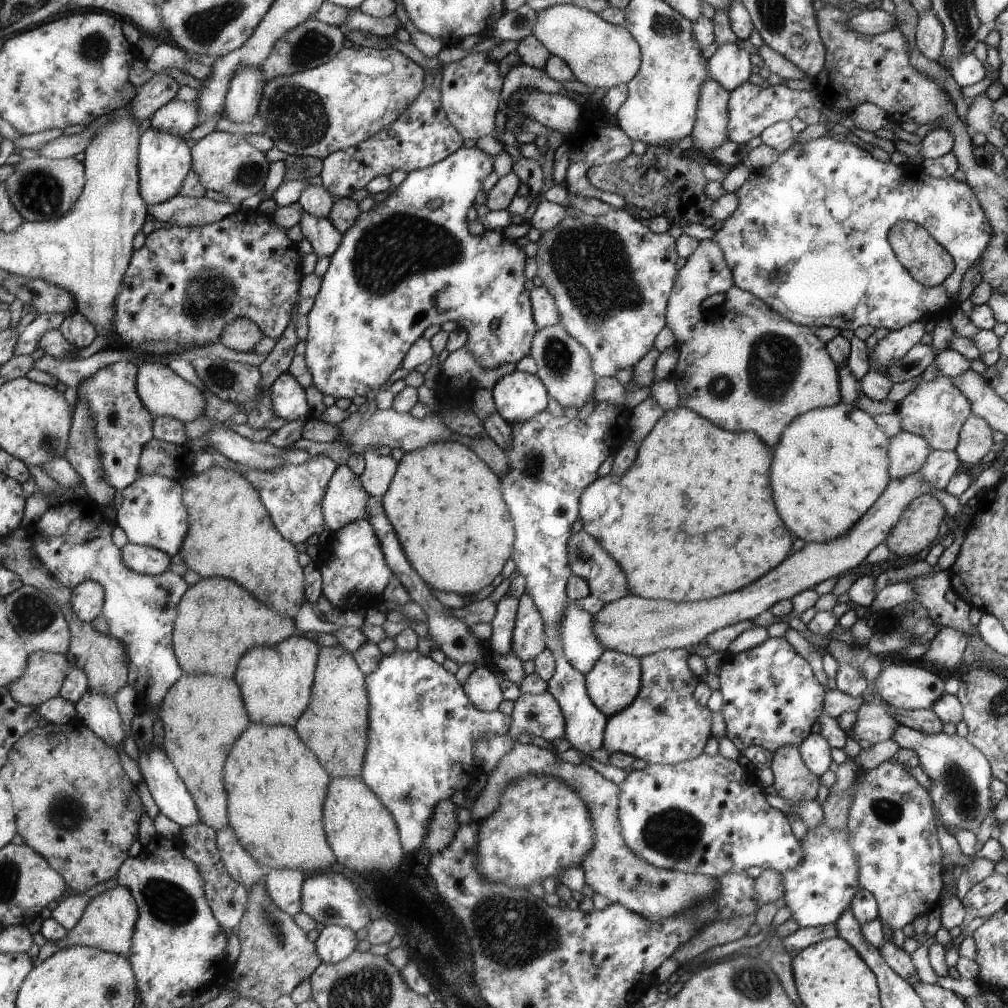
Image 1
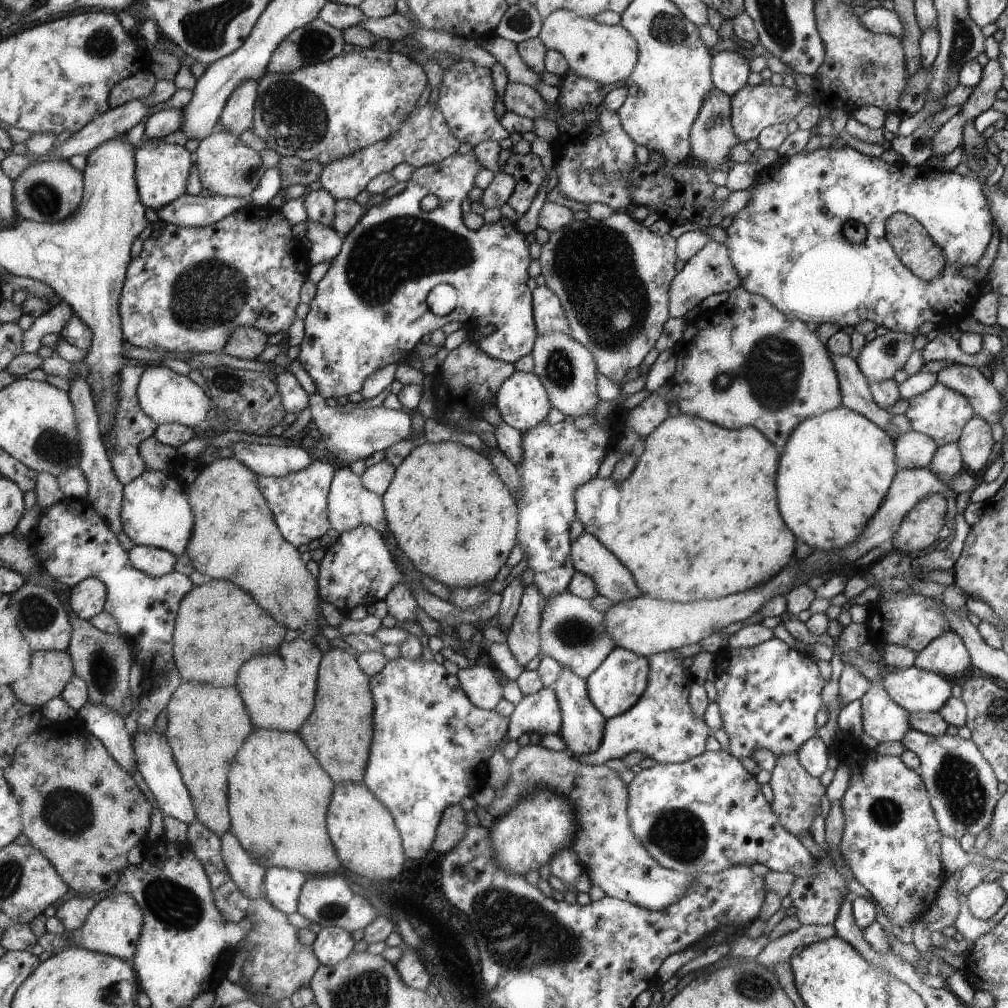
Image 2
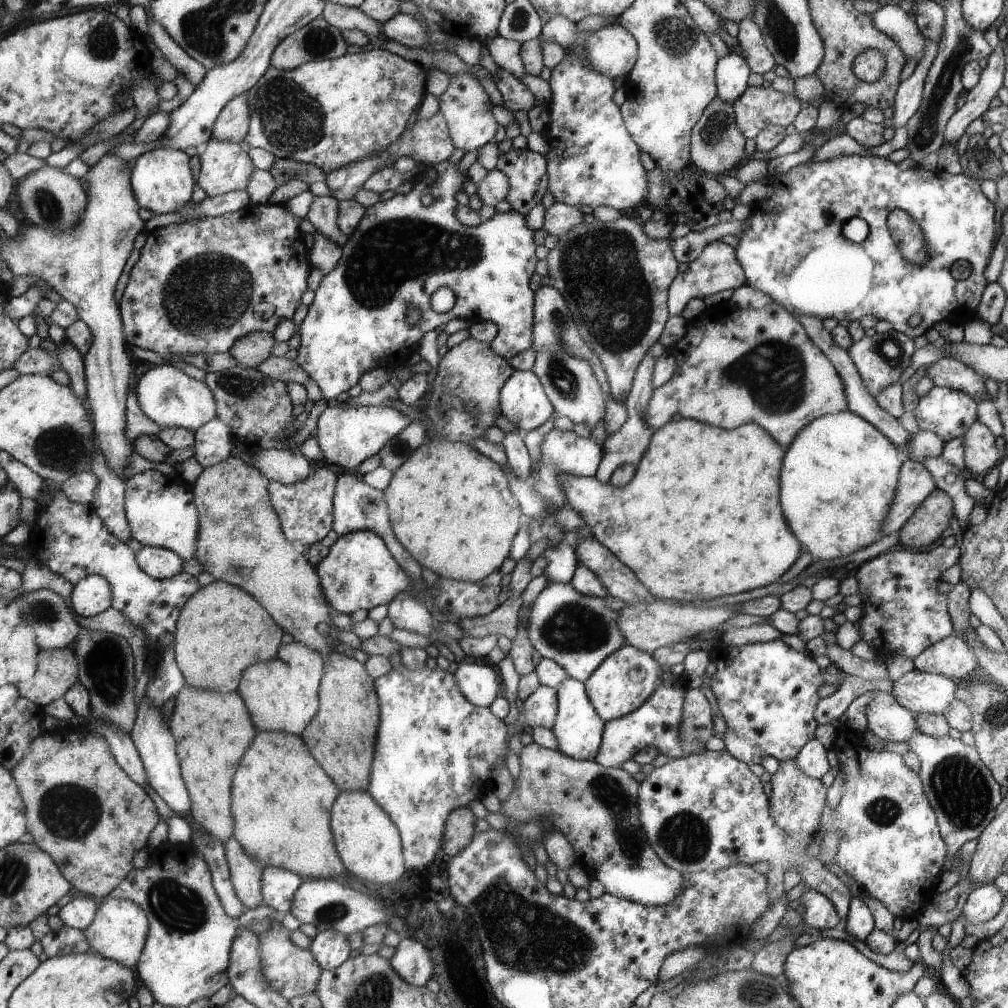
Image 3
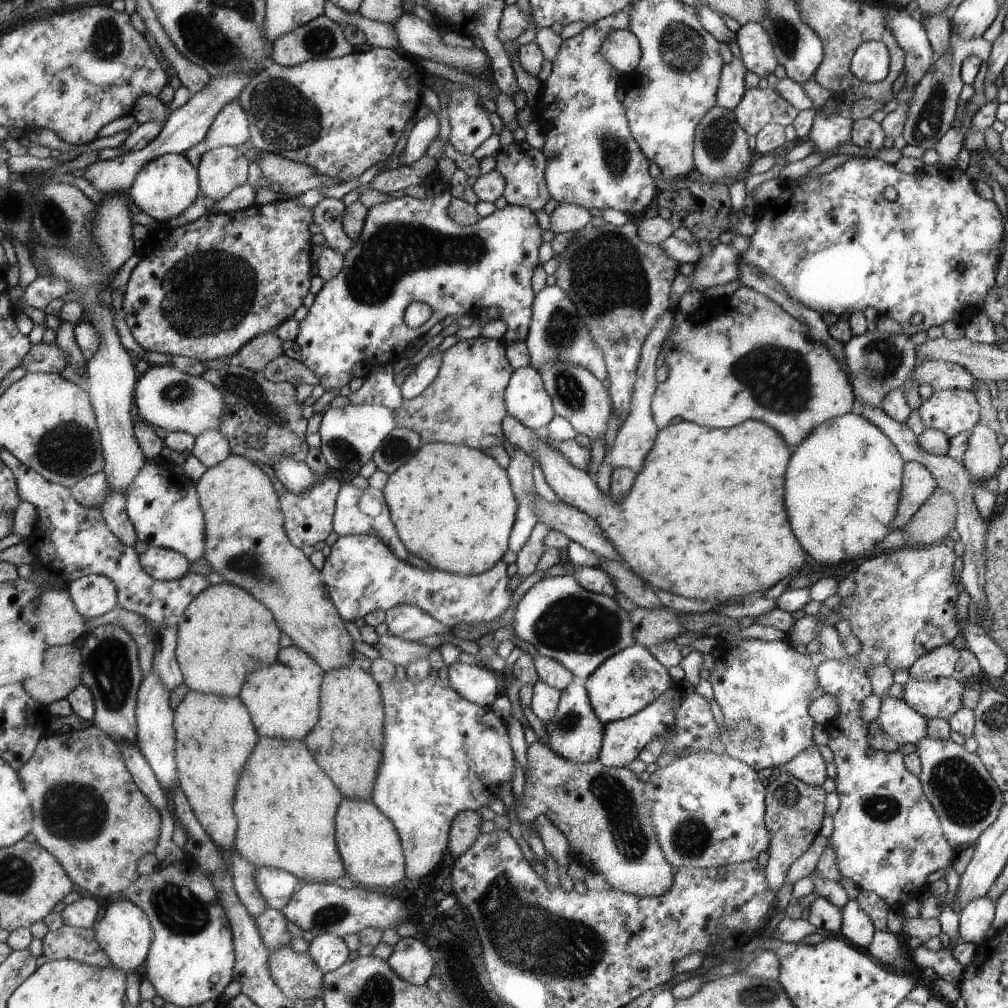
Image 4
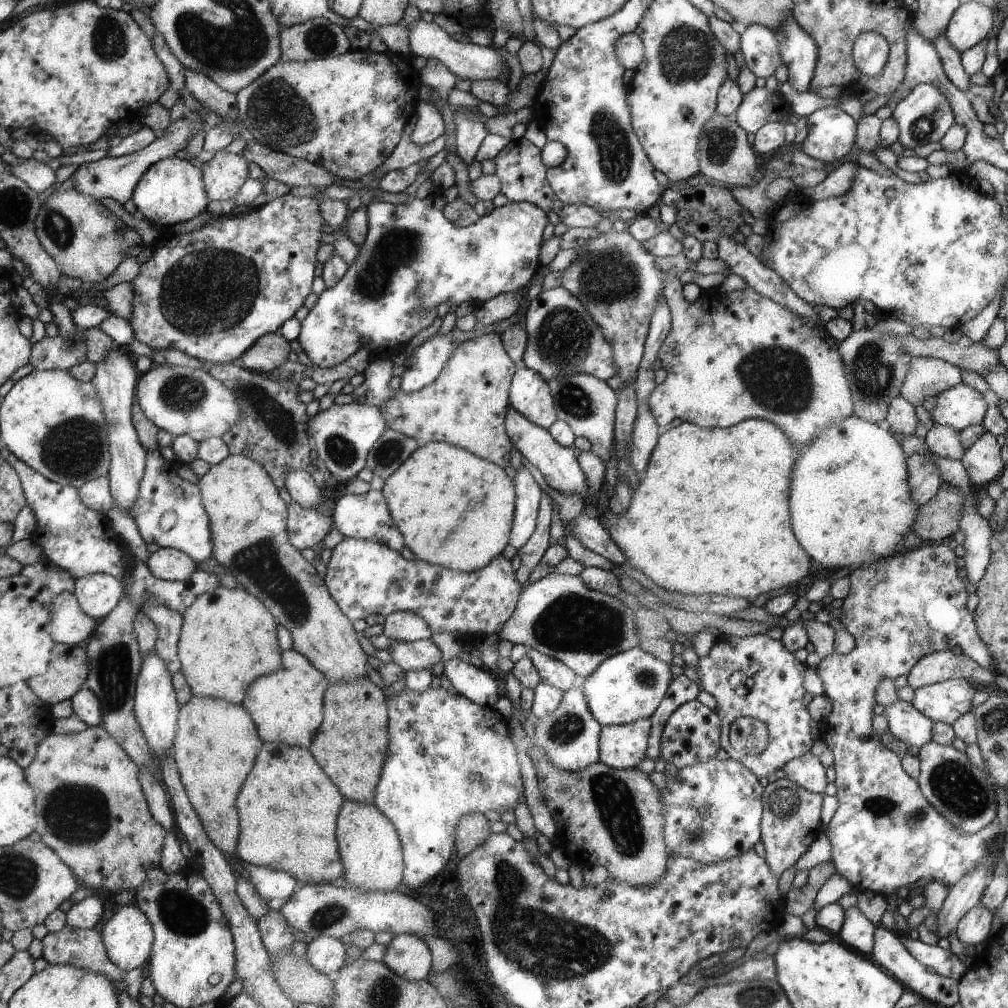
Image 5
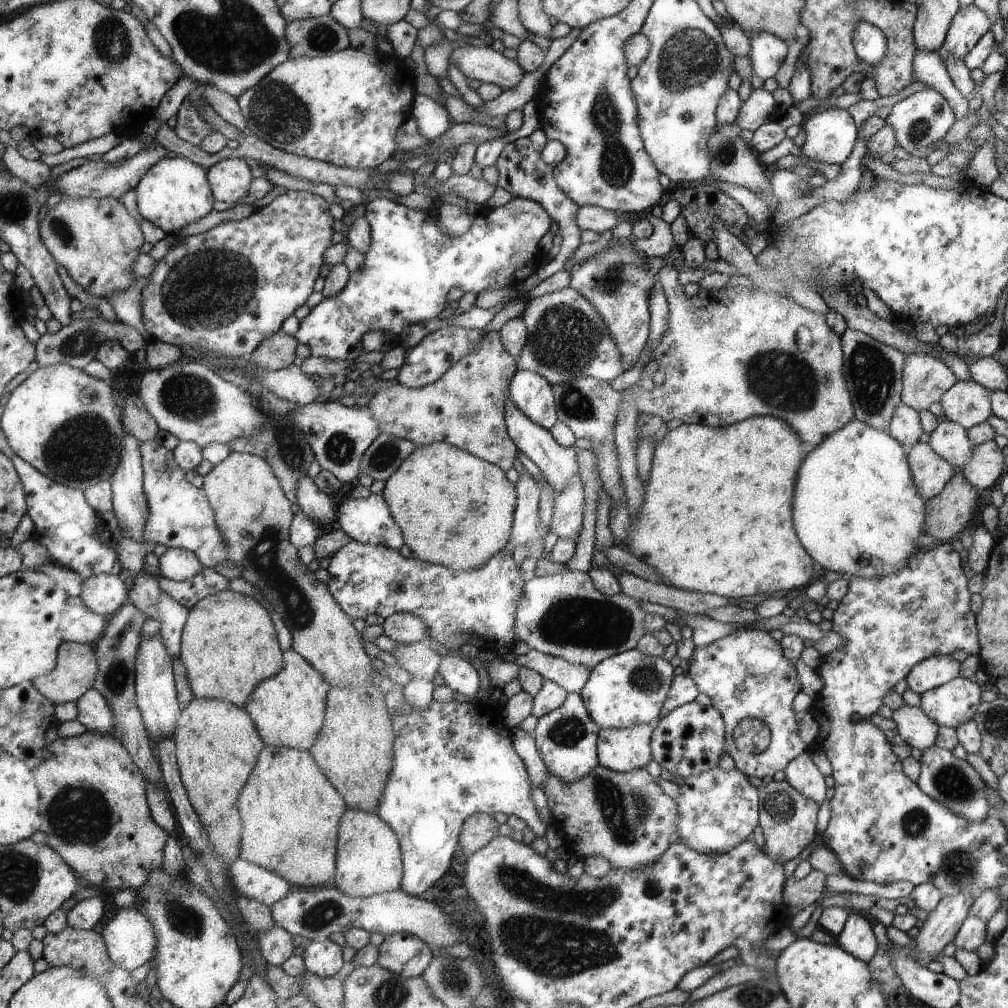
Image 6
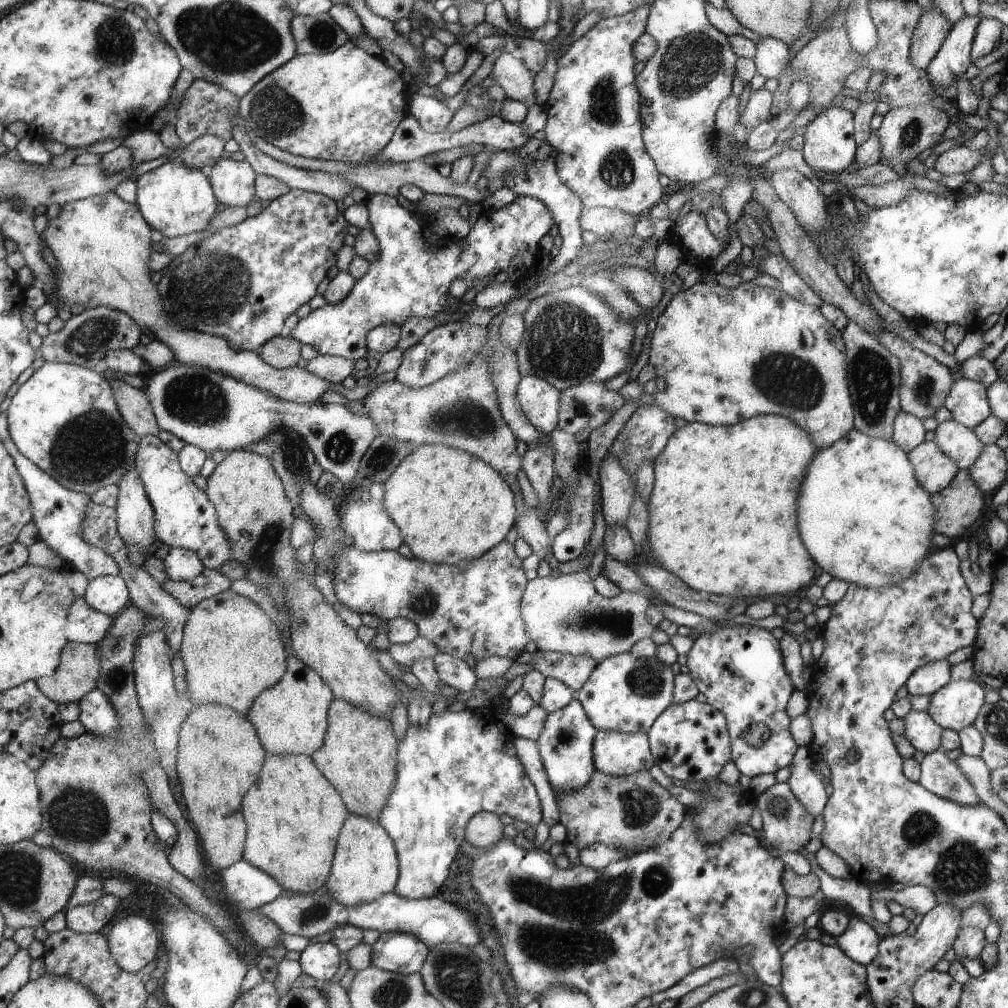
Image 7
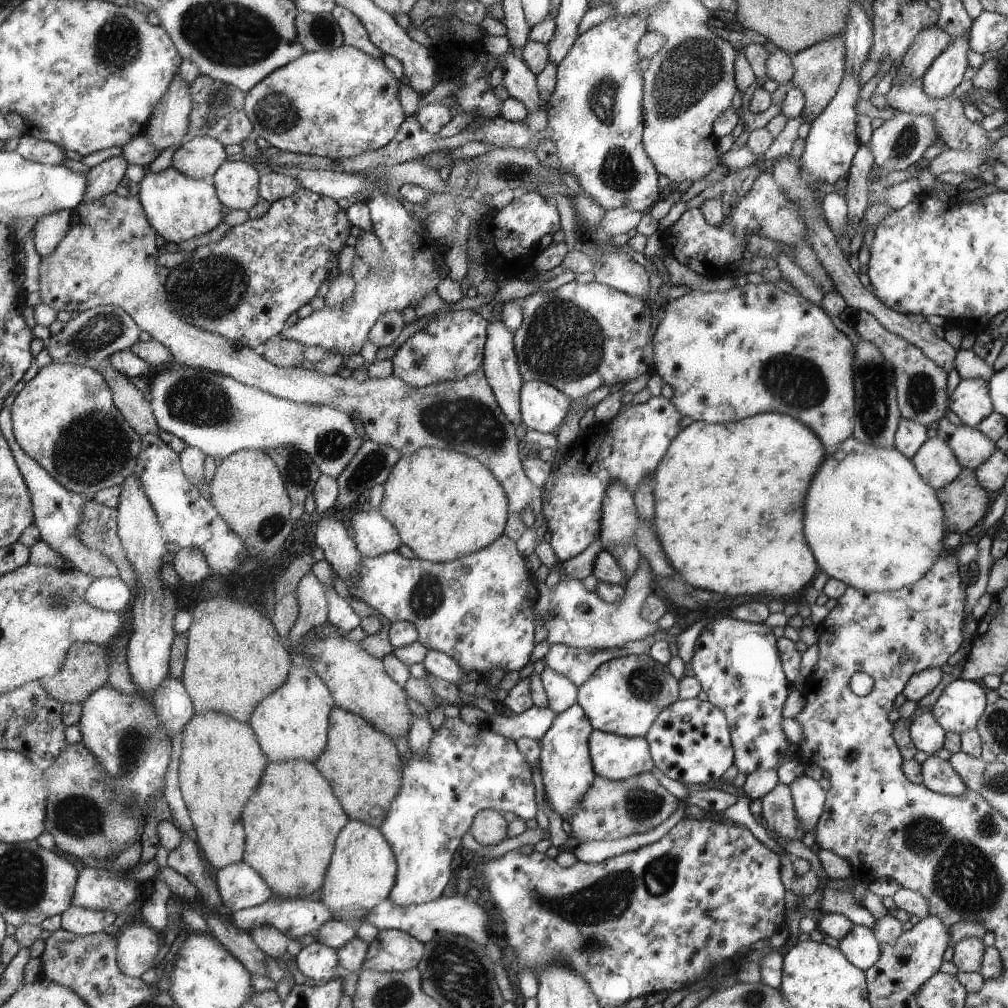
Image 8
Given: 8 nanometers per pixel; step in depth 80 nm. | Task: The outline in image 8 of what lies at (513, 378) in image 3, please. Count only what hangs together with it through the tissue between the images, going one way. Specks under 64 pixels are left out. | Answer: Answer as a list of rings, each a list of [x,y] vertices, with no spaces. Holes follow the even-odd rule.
[[[530,380],[520,386],[520,420],[527,429],[553,433],[567,412],[567,404],[568,396],[544,382]]]

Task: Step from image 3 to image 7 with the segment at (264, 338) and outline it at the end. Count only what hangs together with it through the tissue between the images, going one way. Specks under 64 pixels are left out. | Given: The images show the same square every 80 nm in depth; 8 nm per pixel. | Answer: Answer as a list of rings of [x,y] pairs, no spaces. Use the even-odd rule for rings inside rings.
[[[282,334],[265,343],[260,355],[265,362],[278,369],[294,367],[301,362],[301,348],[303,343],[293,337]]]

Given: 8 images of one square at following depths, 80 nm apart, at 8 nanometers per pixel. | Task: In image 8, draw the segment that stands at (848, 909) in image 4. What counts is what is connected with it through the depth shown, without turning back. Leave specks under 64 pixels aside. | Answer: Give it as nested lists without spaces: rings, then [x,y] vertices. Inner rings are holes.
[[[854,925],[839,942],[838,949],[847,959],[862,971],[875,964],[880,950],[872,930],[862,925]]]

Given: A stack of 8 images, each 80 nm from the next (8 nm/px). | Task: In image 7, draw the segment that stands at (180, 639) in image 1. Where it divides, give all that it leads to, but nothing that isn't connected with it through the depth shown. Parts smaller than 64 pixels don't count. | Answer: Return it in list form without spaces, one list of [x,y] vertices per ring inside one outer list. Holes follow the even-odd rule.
[[[231,590],[191,608],[181,648],[192,700],[225,705],[243,716],[264,690],[285,676],[288,667],[287,648],[275,622],[257,604]]]

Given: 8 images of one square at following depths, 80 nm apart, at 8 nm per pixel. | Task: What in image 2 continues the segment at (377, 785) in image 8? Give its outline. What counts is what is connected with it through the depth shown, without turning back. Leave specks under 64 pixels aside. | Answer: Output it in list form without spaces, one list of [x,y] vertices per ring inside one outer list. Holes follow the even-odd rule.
[[[341,649],[327,651],[320,666],[316,708],[301,727],[309,750],[325,762],[337,783],[363,784],[373,735],[374,702],[369,680],[357,660]]]

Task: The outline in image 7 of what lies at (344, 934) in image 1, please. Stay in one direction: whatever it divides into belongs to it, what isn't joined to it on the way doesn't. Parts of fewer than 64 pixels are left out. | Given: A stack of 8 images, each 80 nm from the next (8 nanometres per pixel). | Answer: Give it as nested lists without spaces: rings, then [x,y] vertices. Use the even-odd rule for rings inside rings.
[[[331,943],[309,944],[299,959],[304,973],[317,982],[328,981],[339,966],[339,949]]]

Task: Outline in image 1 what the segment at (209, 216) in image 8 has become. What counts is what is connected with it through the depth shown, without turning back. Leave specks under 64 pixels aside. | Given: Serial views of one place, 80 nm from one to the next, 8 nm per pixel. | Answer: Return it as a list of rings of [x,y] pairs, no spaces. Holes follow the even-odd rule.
[[[150,127],[140,138],[140,191],[148,205],[158,205],[179,195],[192,168],[192,148],[179,135]]]

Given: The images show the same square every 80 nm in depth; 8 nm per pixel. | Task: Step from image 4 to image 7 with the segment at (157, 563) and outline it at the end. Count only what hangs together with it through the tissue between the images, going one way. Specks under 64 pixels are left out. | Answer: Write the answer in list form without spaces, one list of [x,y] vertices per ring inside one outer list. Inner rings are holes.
[[[172,547],[163,561],[168,578],[174,581],[196,579],[206,569],[204,560],[201,560],[197,552],[183,547]]]

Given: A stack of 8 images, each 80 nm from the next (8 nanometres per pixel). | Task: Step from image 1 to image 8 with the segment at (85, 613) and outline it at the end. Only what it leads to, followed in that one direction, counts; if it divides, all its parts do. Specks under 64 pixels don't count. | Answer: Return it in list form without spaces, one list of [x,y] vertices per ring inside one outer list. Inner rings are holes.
[[[99,577],[87,589],[87,602],[94,607],[122,613],[133,600],[132,588],[119,577]]]

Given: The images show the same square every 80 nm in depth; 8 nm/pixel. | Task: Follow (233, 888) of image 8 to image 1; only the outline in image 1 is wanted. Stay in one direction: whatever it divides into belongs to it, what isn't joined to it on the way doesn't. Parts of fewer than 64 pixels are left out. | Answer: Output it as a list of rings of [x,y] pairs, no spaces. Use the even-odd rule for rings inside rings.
[[[269,869],[267,884],[273,900],[290,915],[302,911],[302,888],[307,880],[301,869]]]

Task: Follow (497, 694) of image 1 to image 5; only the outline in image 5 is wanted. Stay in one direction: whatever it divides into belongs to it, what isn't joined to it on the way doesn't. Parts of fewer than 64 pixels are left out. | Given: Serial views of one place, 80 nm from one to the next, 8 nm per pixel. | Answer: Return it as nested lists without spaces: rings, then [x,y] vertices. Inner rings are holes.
[[[463,656],[450,658],[443,664],[443,673],[457,694],[486,707],[498,700],[496,678],[486,668],[476,668]]]

